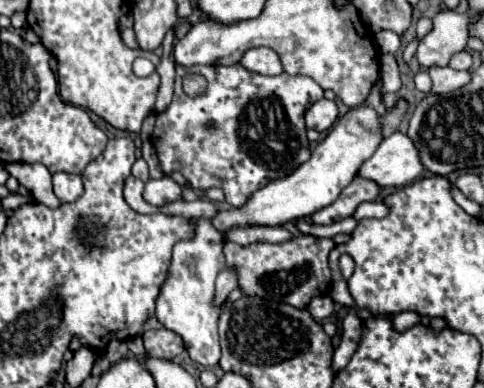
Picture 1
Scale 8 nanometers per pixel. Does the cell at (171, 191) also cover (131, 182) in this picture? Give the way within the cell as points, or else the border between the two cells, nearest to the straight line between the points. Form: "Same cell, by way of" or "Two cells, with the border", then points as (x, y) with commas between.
Two cells, with the border (145, 184), (144, 192), (142, 193), (142, 195), (143, 198), (150, 205), (161, 207), (172, 203)

